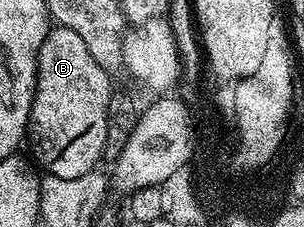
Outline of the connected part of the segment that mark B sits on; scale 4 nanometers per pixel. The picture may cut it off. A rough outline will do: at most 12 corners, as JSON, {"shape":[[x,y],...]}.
{"shape":[[80,34],[38,51],[28,148],[39,169],[99,167],[111,73]]}

